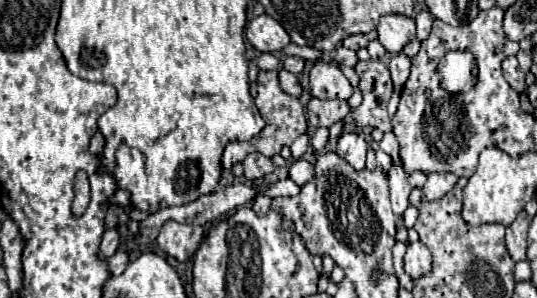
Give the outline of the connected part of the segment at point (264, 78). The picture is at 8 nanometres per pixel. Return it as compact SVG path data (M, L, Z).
M260 72L258 74L258 96L254 98L254 104L256 108L260 110L266 126L264 130L260 132L258 138L252 138L248 142L230 142L224 150L224 156L222 156L222 166L226 170L230 170L236 162L242 162L246 158L246 154L250 152L260 152L268 158L272 158L274 154L278 154L282 150L282 146L290 146L300 134L306 132L308 128L308 122L306 122L306 110L304 106L300 104L298 98L286 94L282 88L280 88L280 82L278 82L278 72Z

